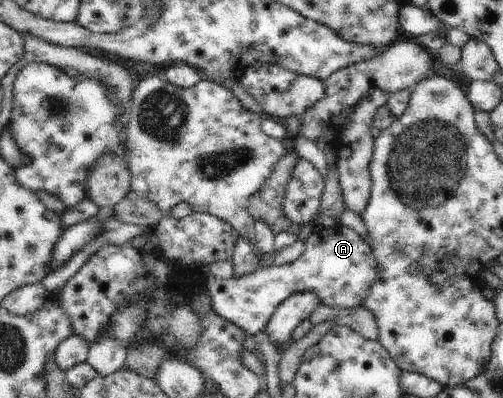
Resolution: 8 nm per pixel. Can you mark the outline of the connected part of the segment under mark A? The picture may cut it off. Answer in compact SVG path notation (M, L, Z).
M336 223L330 228L315 227L312 235L304 243L304 252L297 261L285 266L273 265L269 269L259 267L252 274L245 274L240 278L232 277L223 280L209 275L206 277L206 291L211 299L212 308L218 316L224 317L245 330L247 335L253 336L263 331L275 310L294 293L313 292L321 304L332 308L358 308L365 298L369 297L370 289L380 276L379 273L380 271L375 267L371 246L354 229Z

